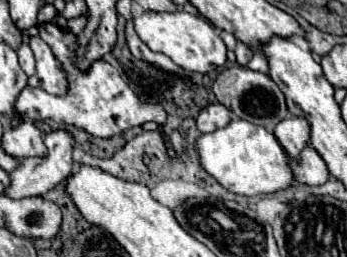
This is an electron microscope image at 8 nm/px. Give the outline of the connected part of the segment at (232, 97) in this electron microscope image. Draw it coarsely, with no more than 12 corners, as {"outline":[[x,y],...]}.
{"outline":[[235,65],[213,93],[233,115],[269,131],[289,115],[269,75]]}

